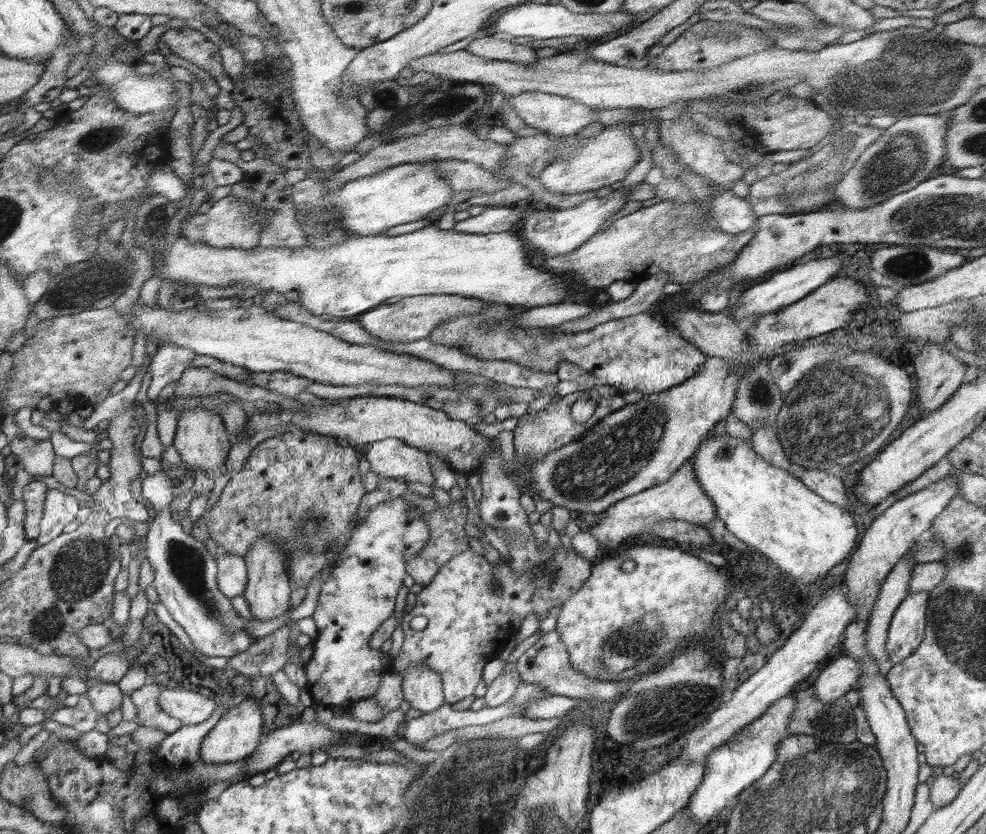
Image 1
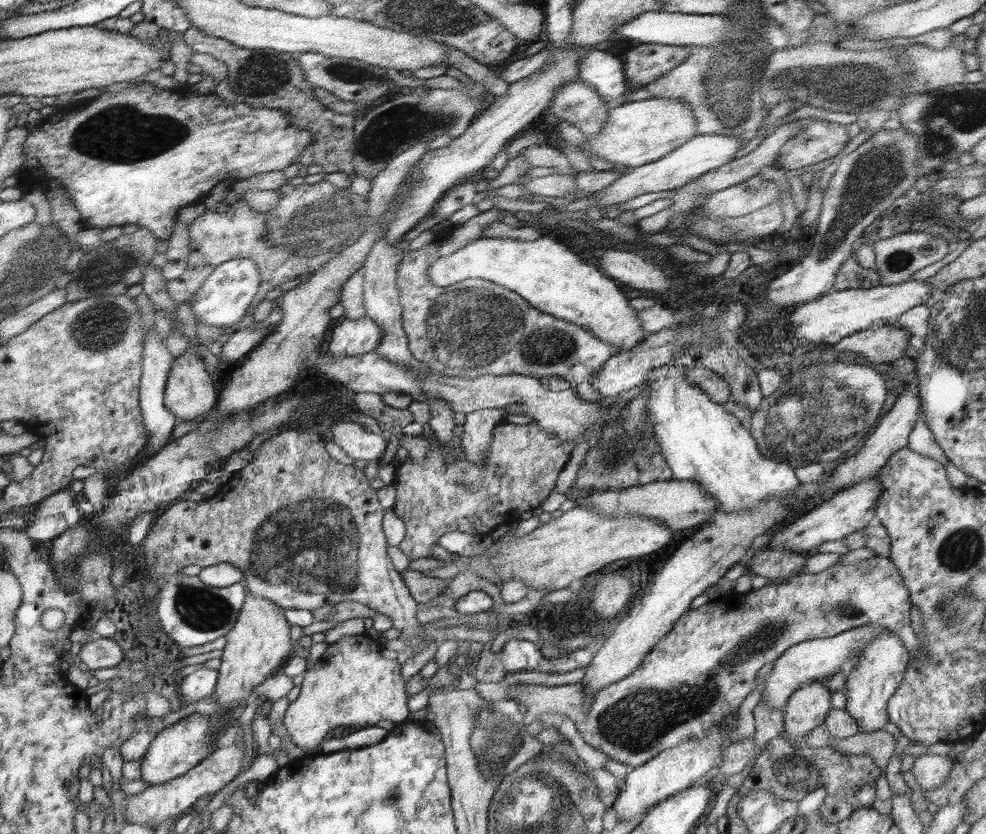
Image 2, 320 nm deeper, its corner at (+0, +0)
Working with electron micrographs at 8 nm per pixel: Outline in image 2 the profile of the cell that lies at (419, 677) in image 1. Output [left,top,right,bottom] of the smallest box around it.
[142,429,432,654]

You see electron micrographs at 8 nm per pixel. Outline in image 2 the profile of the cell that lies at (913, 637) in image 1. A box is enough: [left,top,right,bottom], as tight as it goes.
[845,629,909,732]

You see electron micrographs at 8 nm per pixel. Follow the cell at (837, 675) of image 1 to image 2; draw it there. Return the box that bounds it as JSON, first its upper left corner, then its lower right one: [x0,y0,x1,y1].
[782,682,831,744]

